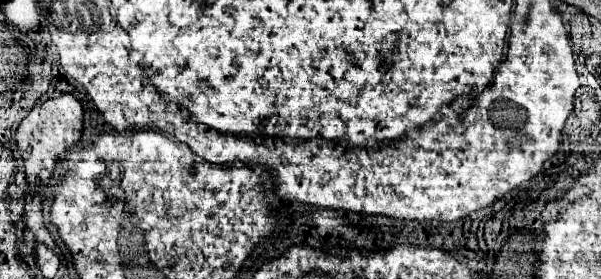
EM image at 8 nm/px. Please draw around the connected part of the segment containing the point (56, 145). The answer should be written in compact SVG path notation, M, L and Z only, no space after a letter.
M70 93L60 95L56 99L48 99L28 113L28 117L20 123L20 127L16 131L18 149L20 149L22 159L24 159L28 183L40 183L40 185L48 183L48 179L52 177L54 165L56 165L58 157L64 153L64 149L68 149L80 141L82 119L84 119L82 105Z

